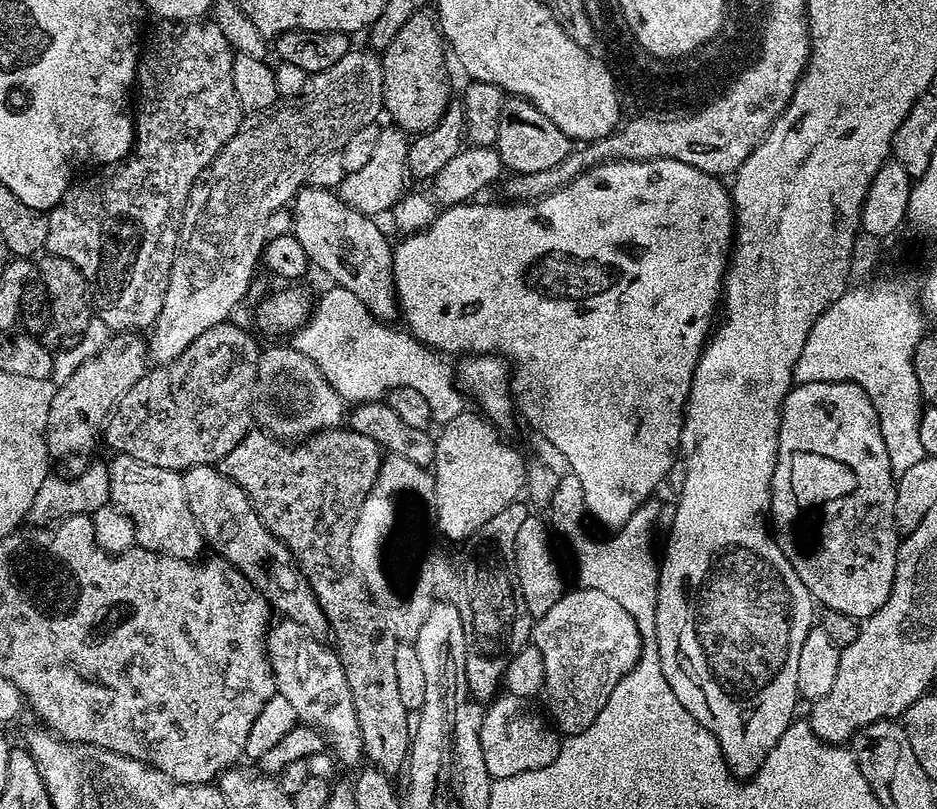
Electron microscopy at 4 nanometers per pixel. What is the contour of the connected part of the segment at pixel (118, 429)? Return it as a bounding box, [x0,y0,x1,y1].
[103,323,262,472]

